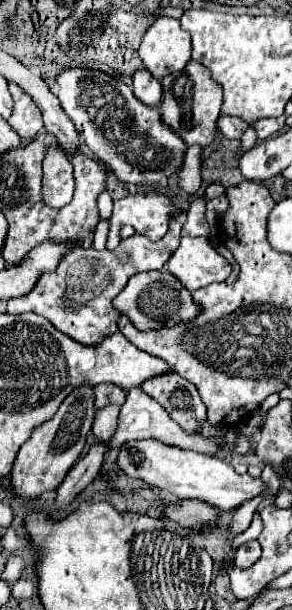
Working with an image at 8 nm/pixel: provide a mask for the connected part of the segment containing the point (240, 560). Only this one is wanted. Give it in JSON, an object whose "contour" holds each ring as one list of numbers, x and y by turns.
{"contour":[[254,539,254,541,248,541,248,543,244,543,244,545,240,545,235,552,235,566,242,569,251,567,260,559,260,551,262,551,262,549,260,549,260,545,256,543,256,539]]}

